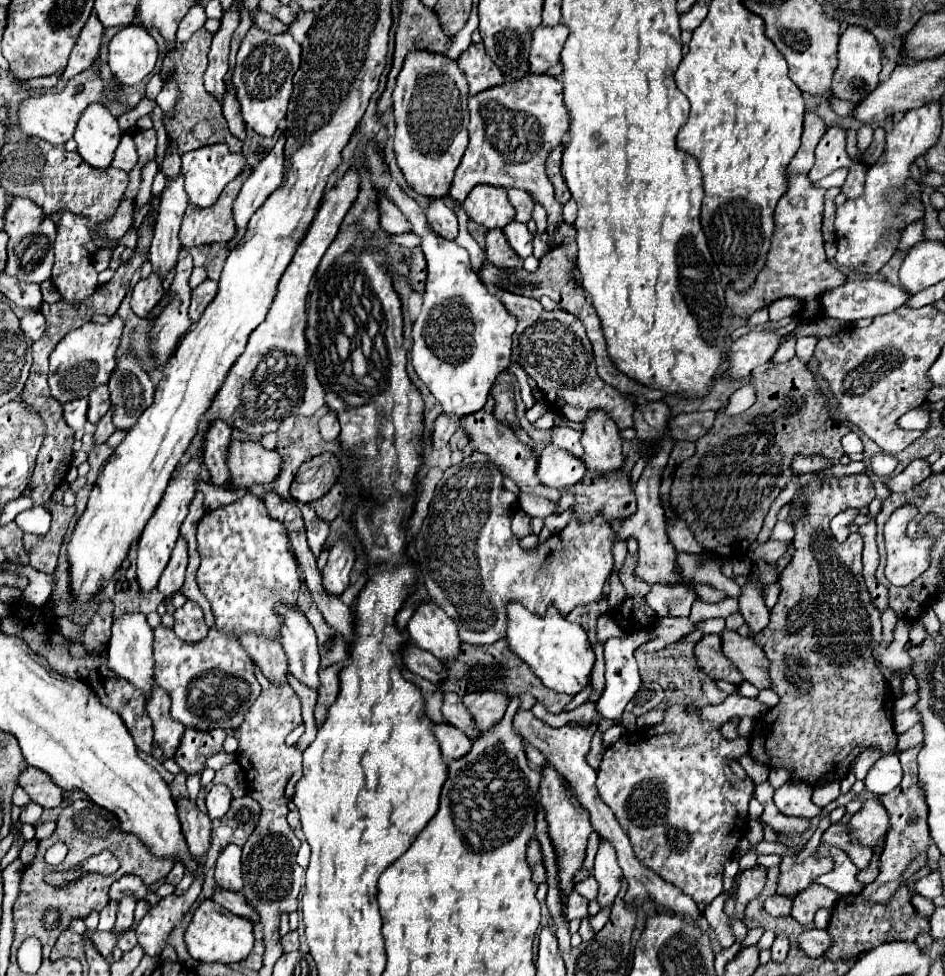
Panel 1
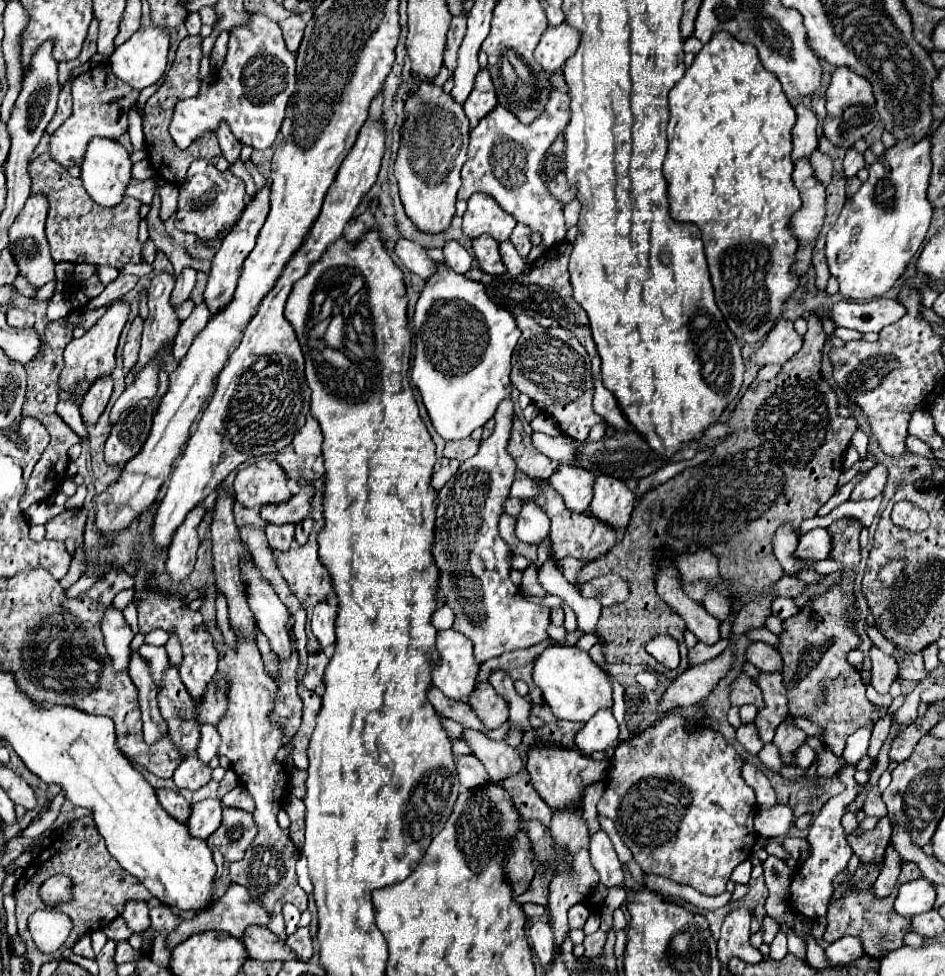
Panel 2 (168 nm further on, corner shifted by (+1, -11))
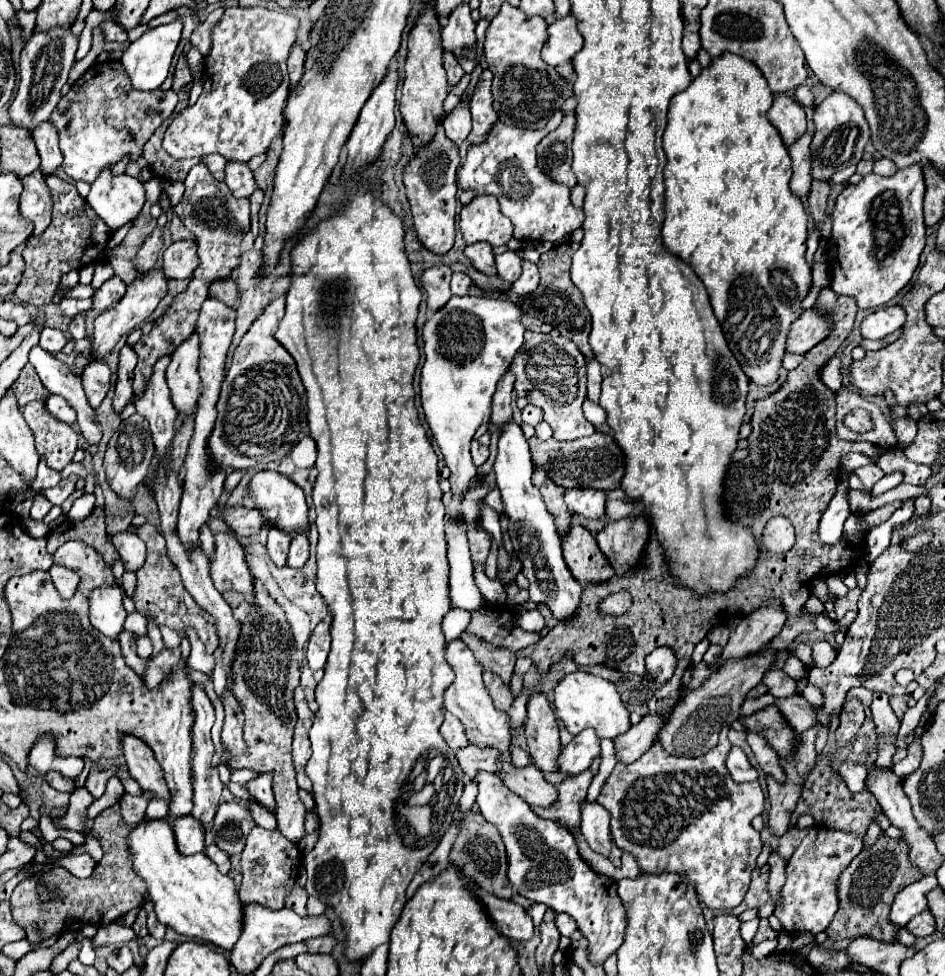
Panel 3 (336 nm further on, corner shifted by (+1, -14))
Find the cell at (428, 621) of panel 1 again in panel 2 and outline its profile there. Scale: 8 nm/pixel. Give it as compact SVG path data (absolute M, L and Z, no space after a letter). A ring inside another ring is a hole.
M454 629L436 635L438 663L432 667L432 683L448 697L466 701L474 689L478 661L472 655L472 641Z

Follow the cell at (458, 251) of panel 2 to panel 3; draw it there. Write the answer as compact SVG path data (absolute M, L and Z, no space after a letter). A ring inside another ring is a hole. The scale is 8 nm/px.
M454 272L452 274L452 294L454 296L468 296L470 284L472 284L472 280L464 272Z

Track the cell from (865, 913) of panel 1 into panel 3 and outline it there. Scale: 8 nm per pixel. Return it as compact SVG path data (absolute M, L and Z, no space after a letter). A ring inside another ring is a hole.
M882 832L870 848L864 848L850 862L850 866L842 872L842 876L838 880L840 908L838 908L832 924L826 930L830 940L856 938L856 936L870 936L870 938L876 938L882 942L896 940L898 926L888 922L888 912L890 912L892 900L902 888L906 888L908 884L912 884L924 876L922 870L916 868L908 860L908 852L910 852L908 842L892 840Z

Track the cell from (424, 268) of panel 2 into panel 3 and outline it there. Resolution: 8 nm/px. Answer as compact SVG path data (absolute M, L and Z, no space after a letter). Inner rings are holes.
M444 264L424 270L422 286L426 290L428 308L432 312L438 312L450 300L450 296L452 296L450 294L450 276L452 276L452 270Z

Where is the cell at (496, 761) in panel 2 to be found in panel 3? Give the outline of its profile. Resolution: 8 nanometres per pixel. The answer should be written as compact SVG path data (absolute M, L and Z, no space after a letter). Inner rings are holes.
M504 752L502 754L502 760L500 760L502 768L500 772L504 774L502 780L508 784L508 788L522 796L530 806L542 806L542 808L548 808L552 804L556 804L558 800L558 790L554 784L548 784L544 778L542 778L542 772L536 768L536 766L526 766L526 768L520 768L516 770L512 766L512 760L510 760L510 752Z

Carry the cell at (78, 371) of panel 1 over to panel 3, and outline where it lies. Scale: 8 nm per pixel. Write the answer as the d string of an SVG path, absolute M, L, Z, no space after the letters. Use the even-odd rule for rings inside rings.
M150 270L146 274L138 274L136 280L132 284L128 284L126 288L126 294L124 298L114 304L112 308L108 308L106 312L102 312L96 320L94 320L94 354L88 354L88 356L78 356L76 358L76 368L78 370L84 370L86 364L90 360L94 360L94 356L98 358L106 358L110 354L110 350L116 346L116 342L128 334L130 330L138 328L146 318L150 318L150 314L156 310L158 302L166 296L168 292L168 278L162 274L162 270Z

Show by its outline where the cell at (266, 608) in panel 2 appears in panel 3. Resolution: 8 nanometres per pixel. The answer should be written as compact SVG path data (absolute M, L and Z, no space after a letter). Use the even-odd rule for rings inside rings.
M216 534L214 554L210 558L210 574L220 592L238 590L244 594L246 602L250 602L254 578L246 564L244 548L232 534Z

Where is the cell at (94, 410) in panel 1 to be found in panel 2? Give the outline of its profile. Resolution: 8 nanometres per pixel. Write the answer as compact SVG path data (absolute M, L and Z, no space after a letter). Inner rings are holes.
M102 377L90 387L80 405L82 419L86 425L94 425L98 421L98 417L104 413L110 401L110 395L112 395L112 377Z

